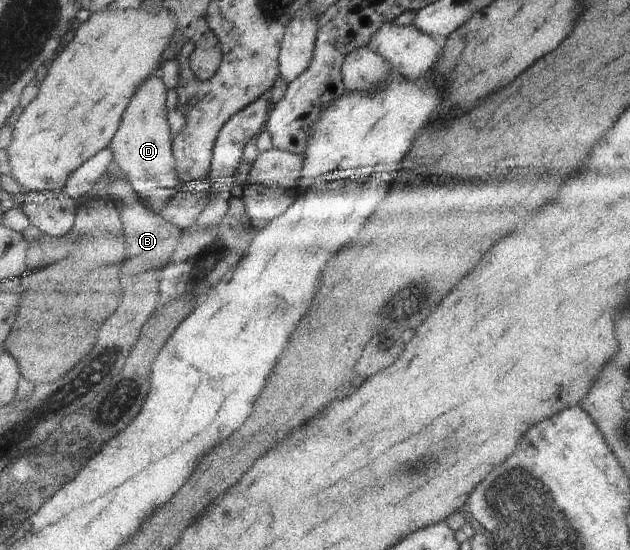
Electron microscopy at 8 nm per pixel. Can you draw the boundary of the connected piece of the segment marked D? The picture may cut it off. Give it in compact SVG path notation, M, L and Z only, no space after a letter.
M157 75L147 79L143 84L139 87L138 93L135 94L135 96L131 99L130 105L128 106L127 112L125 112L122 124L120 126L120 129L118 130L118 133L116 134L116 137L112 141L112 146L111 149L114 152L114 158L115 161L119 164L120 168L125 172L126 174L126 179L129 181L130 184L132 184L136 194L138 195L139 198L143 200L143 205L145 205L148 209L152 209L155 213L159 213L161 215L161 218L163 220L167 220L170 223L175 224L175 222L171 222L172 218L171 216L165 216L161 214L165 210L165 206L167 206L167 202L169 200L172 200L174 192L173 190L169 187L170 185L170 180L174 177L177 176L177 162L176 158L174 155L174 146L173 146L173 138L174 138L174 133L171 128L169 118L168 118L168 110L167 110L167 86L163 84L163 79L161 77L158 77Z

